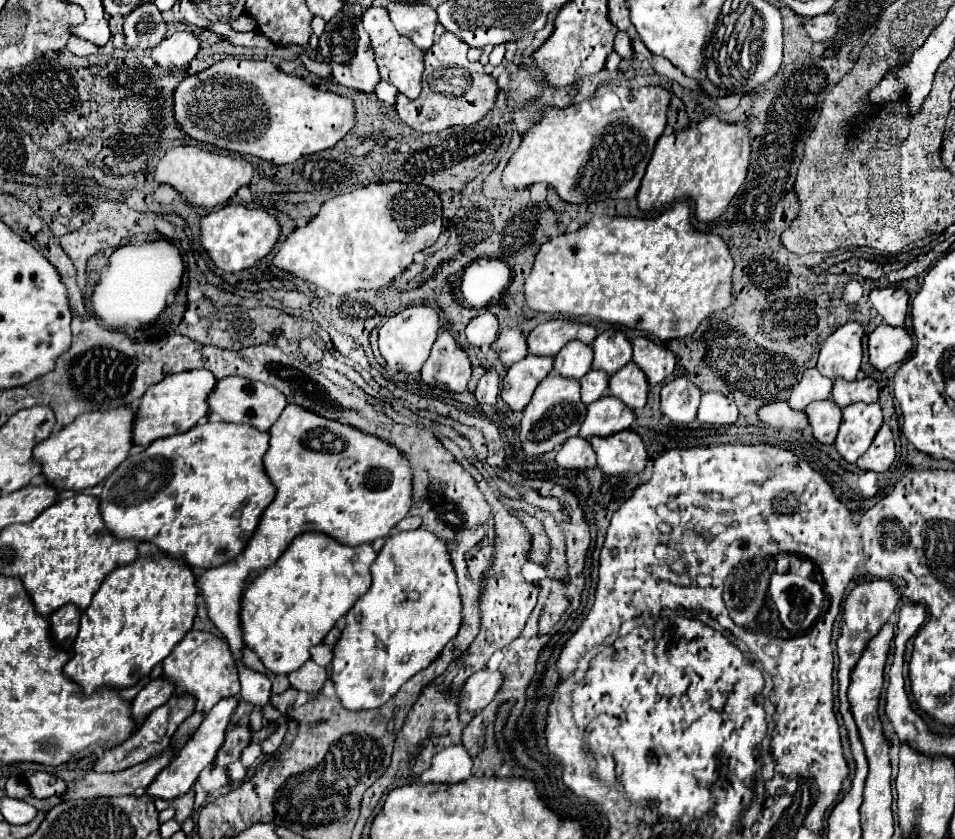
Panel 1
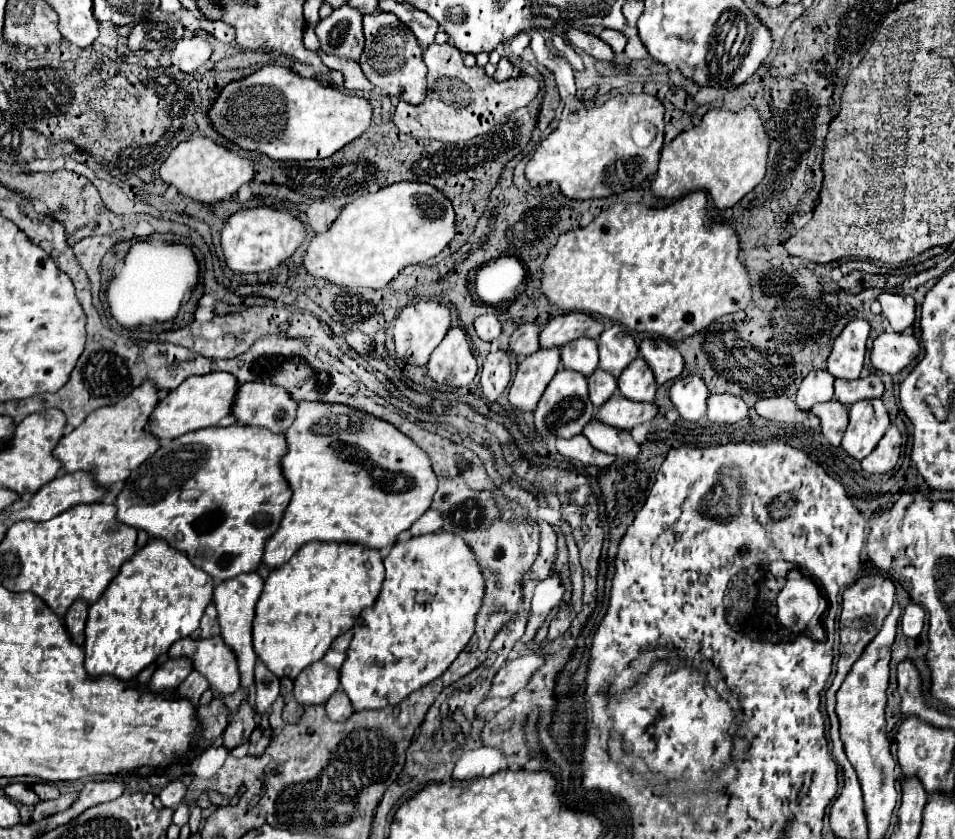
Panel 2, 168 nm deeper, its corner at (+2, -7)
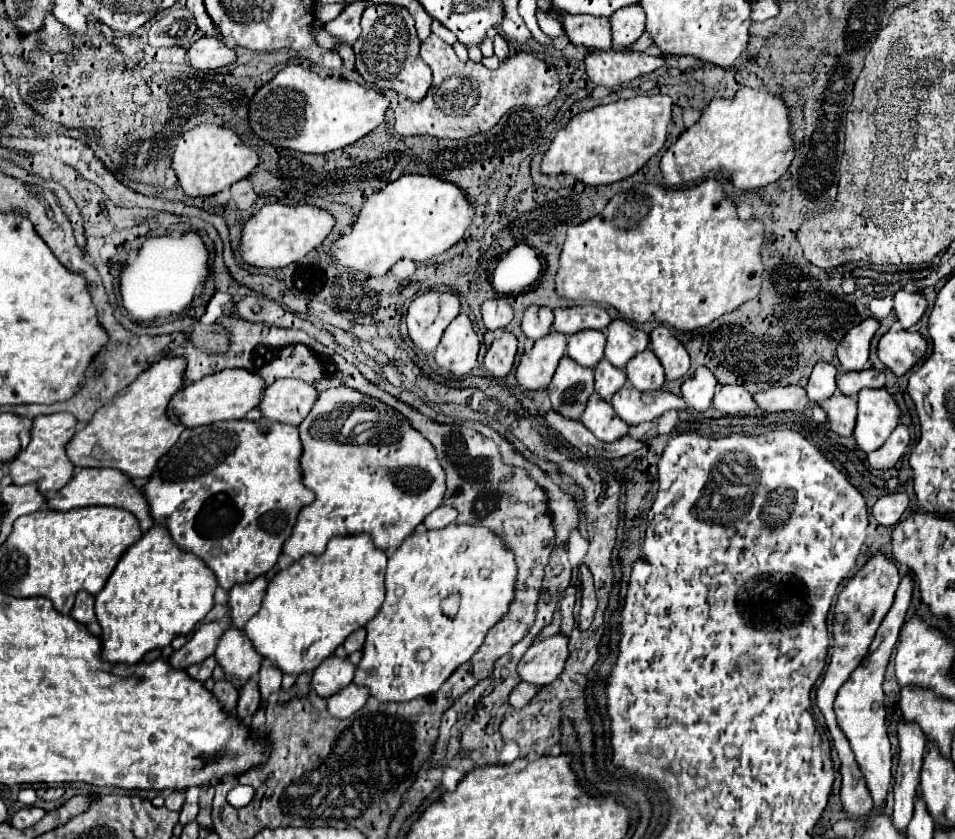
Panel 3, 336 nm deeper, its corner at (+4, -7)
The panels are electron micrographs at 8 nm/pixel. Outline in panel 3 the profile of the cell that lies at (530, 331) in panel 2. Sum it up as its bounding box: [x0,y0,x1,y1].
[522,305,554,341]

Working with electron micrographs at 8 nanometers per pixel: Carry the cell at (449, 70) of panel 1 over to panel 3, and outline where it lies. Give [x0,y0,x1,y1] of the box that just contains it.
[394,35,560,139]

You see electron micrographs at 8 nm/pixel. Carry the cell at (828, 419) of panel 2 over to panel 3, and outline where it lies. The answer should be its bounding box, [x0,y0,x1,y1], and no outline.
[820,391,856,437]

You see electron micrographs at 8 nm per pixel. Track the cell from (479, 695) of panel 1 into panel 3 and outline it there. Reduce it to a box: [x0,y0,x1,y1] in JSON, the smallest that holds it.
[518,633,570,685]

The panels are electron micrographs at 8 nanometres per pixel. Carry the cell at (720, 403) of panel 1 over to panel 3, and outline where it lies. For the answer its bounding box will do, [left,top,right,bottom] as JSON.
[712,385,756,413]

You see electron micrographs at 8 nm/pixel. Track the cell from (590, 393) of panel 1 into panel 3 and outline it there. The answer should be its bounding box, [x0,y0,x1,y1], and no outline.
[594,359,626,401]

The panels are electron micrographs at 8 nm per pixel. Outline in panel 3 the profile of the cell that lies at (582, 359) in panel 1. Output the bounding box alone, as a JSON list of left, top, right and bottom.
[566,331,606,367]

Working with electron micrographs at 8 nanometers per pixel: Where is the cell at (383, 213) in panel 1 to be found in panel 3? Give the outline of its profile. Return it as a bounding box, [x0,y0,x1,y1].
[332,175,474,277]

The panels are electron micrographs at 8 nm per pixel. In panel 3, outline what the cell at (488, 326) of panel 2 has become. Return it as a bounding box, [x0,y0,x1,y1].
[482,297,514,331]

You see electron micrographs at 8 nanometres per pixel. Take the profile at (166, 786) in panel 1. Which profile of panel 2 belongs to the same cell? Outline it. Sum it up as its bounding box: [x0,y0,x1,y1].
[160,779,186,807]

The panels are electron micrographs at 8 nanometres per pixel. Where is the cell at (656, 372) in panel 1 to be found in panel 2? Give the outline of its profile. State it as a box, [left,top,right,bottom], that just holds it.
[640,339,684,385]

